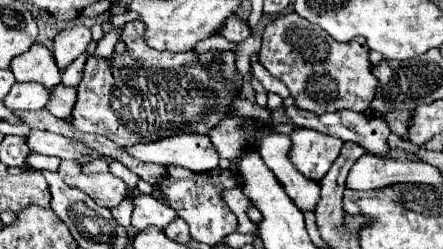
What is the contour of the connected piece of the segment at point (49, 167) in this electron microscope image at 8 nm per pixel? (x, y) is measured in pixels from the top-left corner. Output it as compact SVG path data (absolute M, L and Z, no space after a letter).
M31 153L31 165L33 165L33 169L55 173L55 171L59 169L59 159L57 159L57 157L49 157L49 155Z

